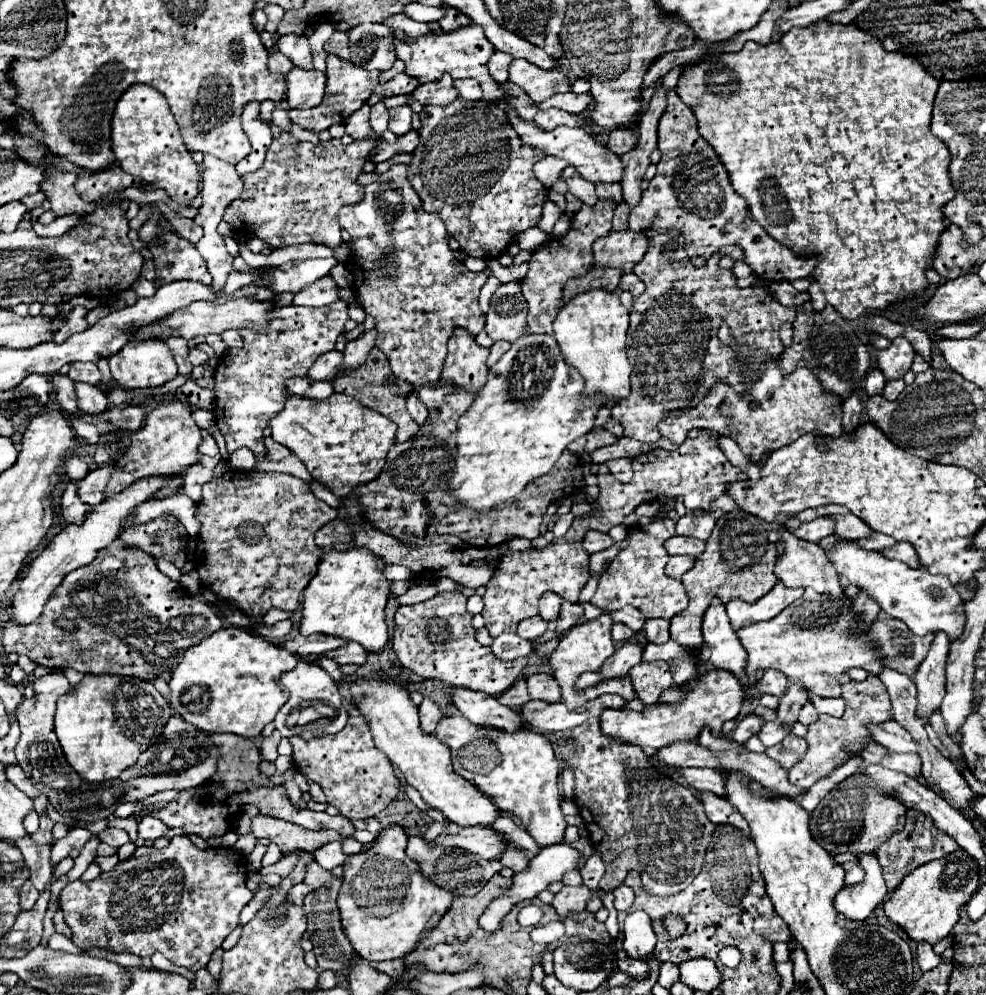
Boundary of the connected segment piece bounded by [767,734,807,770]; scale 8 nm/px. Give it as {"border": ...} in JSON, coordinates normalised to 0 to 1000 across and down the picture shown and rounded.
{"border":[[[800,738],[792,748],[778,752],[778,758],[798,774],[804,772],[804,768],[808,768],[808,764],[816,760],[816,756],[818,756],[818,746],[804,738]]]}

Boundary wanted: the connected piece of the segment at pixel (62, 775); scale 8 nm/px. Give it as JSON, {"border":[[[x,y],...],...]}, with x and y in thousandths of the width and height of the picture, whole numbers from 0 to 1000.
{"border":[[[52,675],[48,679],[42,679],[35,683],[33,687],[35,693],[35,702],[33,704],[23,704],[15,716],[15,722],[21,730],[21,742],[19,748],[15,750],[15,760],[19,770],[23,772],[23,776],[31,782],[35,782],[33,786],[44,786],[44,798],[48,800],[58,800],[58,798],[68,798],[68,796],[76,796],[82,790],[82,780],[78,780],[78,776],[74,776],[72,768],[68,768],[62,750],[58,746],[56,734],[54,734],[54,718],[56,718],[56,706],[62,697],[72,693],[70,683],[62,677],[62,675]]]}

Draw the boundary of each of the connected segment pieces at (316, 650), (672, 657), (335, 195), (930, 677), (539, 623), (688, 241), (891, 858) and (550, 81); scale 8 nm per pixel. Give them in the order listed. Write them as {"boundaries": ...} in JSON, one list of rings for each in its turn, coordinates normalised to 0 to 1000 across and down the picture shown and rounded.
{"boundaries":[[[[315,637],[315,639],[299,639],[291,643],[287,649],[303,659],[315,659],[315,657],[332,657],[336,653],[342,653],[350,649],[354,643],[346,643],[344,639],[330,639],[330,637]]],[[[678,643],[674,647],[656,647],[652,653],[652,663],[674,663],[681,667],[683,673],[683,683],[687,689],[695,687],[707,677],[709,671],[709,659],[711,655],[699,655],[685,643]]],[[[285,133],[277,139],[267,167],[246,177],[248,191],[232,205],[226,221],[240,237],[261,237],[275,249],[307,243],[344,249],[348,241],[342,213],[350,205],[368,201],[370,187],[362,183],[362,177],[368,175],[368,165],[380,147],[380,139],[358,141],[356,145],[336,139],[334,143],[315,145],[303,143],[293,133]]],[[[948,635],[948,643],[940,661],[934,665],[926,679],[930,687],[930,720],[940,722],[952,712],[958,697],[958,663],[962,655],[962,641],[956,635]]],[[[541,619],[541,621],[532,621],[526,625],[524,629],[524,637],[528,641],[534,641],[534,643],[541,643],[541,641],[547,641],[551,639],[555,633],[555,625],[549,621],[549,619]]],[[[678,90],[676,109],[668,121],[668,151],[670,161],[666,165],[666,175],[652,193],[648,205],[640,209],[638,229],[652,233],[662,229],[674,233],[687,229],[695,237],[695,251],[703,267],[713,267],[717,259],[735,245],[747,245],[756,253],[756,263],[764,269],[768,277],[776,277],[780,283],[802,283],[806,279],[816,279],[829,267],[829,259],[810,259],[800,247],[784,241],[762,217],[756,201],[743,193],[739,187],[739,175],[731,165],[727,153],[719,143],[709,137],[707,121],[703,111]]],[[[920,816],[920,828],[914,836],[910,836],[908,840],[904,840],[891,854],[889,854],[889,862],[896,870],[896,880],[900,886],[900,894],[906,896],[910,892],[910,888],[914,888],[916,880],[922,878],[926,872],[956,862],[960,858],[965,858],[971,852],[969,844],[962,844],[962,840],[958,840],[958,836],[950,836],[950,832],[946,832],[946,824],[942,824],[942,820],[934,820],[934,816]]],[[[520,60],[516,66],[516,82],[528,86],[541,98],[541,103],[551,103],[565,92],[579,90],[579,82],[569,70],[551,70],[534,60]]]]}

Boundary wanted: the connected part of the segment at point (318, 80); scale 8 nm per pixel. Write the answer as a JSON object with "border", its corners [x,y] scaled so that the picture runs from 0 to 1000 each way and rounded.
{"border":[[[297,68],[291,74],[291,103],[295,109],[317,109],[326,103],[330,90],[330,72]]]}

